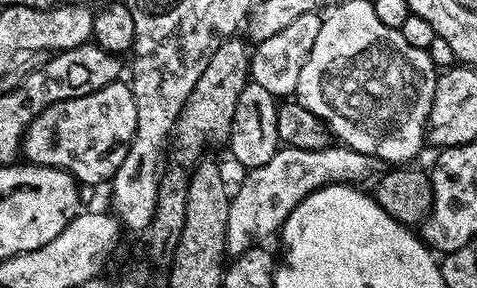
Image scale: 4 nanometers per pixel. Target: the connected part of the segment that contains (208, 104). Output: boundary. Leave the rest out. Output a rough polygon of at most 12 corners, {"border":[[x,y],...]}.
{"border":[[246,41],[213,52],[183,107],[173,146],[187,162],[226,143],[252,55]]}

